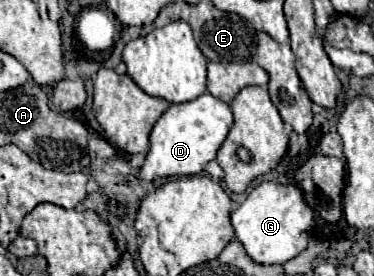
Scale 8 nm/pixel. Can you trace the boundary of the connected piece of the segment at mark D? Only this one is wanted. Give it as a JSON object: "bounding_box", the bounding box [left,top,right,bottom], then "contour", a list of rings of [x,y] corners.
{"bounding_box":[141,93,233,181],"contour":[[[203,93],[201,97],[187,103],[169,105],[169,109],[159,117],[159,121],[151,131],[151,149],[147,153],[145,165],[141,167],[141,179],[153,181],[155,177],[201,173],[205,165],[215,159],[231,125],[233,113],[229,105],[213,97],[211,93]]]}

